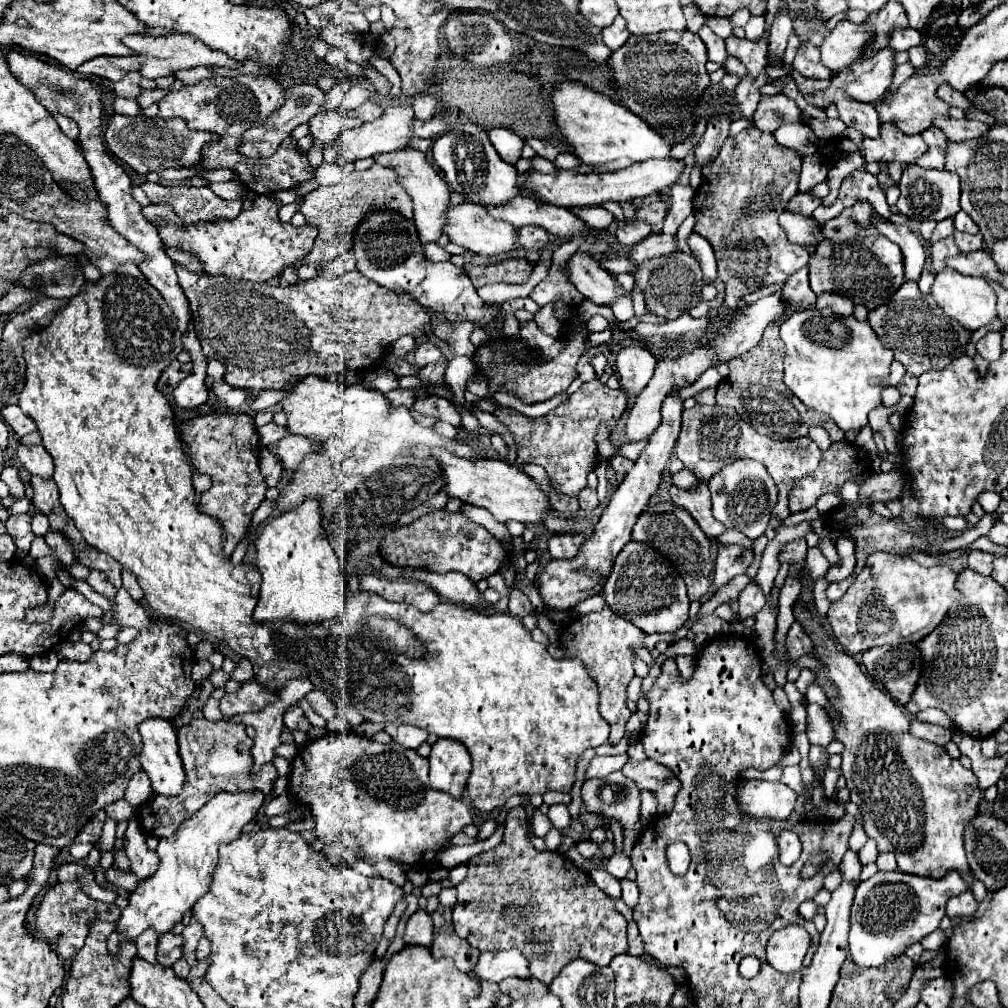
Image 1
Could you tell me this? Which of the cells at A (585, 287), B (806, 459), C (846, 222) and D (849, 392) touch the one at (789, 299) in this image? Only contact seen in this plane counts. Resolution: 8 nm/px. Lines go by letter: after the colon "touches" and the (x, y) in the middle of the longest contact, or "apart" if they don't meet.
A: apart
B: apart
C: touches (808, 280)
D: touches (801, 310)

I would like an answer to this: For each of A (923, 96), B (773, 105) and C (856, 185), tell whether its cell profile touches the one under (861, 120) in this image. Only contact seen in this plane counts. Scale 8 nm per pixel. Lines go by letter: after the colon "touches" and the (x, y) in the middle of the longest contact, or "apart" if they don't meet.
A: touches (877, 113)
B: apart
C: apart

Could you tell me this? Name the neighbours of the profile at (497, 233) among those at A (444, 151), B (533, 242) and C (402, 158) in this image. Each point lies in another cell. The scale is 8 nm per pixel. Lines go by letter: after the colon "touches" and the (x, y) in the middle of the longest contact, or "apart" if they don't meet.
A: touches (475, 203)
B: touches (517, 235)
C: touches (445, 219)

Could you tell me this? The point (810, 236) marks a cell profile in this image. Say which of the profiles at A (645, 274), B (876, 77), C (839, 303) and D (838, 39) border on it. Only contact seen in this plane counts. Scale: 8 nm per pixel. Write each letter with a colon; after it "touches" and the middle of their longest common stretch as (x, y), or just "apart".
A: apart
B: apart
C: apart
D: apart

